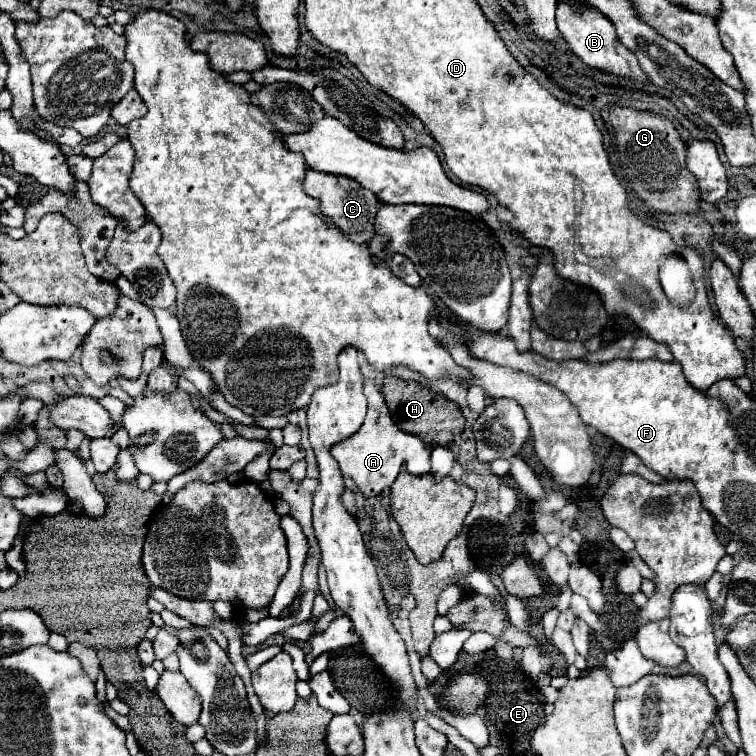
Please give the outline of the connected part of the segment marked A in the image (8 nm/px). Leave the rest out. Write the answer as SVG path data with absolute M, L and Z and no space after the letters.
M365 378L365 394L369 398L369 412L365 416L363 426L349 440L341 440L339 444L335 444L331 452L345 478L351 478L365 496L377 496L395 482L395 478L399 476L399 468L403 464L407 464L407 470L415 476L429 474L431 472L429 456L433 448L425 444L421 438L411 436L397 428L383 400L381 390L369 378Z

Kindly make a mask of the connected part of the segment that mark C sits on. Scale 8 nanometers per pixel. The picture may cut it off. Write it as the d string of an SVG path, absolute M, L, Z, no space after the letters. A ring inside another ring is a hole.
M307 170L303 184L305 184L305 190L309 192L311 198L321 200L319 202L321 214L327 216L349 240L353 240L355 244L369 244L371 242L371 238L375 234L375 214L381 208L379 200L375 200L375 196L371 192L367 192L365 188L359 188L359 184L355 184L353 180L325 176L323 172L311 172L311 170Z

